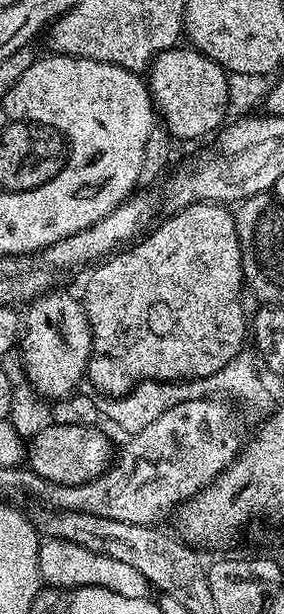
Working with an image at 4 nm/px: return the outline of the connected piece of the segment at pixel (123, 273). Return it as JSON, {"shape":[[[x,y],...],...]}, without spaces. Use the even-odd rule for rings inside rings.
{"shape":[[[190,204],[179,212],[170,213],[168,220],[156,223],[138,242],[124,247],[122,250],[106,257],[98,265],[99,268],[91,276],[87,284],[87,293],[82,293],[83,307],[87,309],[89,326],[91,327],[91,360],[87,364],[86,379],[105,396],[123,396],[143,380],[161,380],[164,382],[196,382],[206,381],[217,374],[233,358],[244,351],[243,343],[249,340],[249,316],[243,313],[243,251],[239,245],[239,235],[235,225],[235,212],[222,204]]]}

